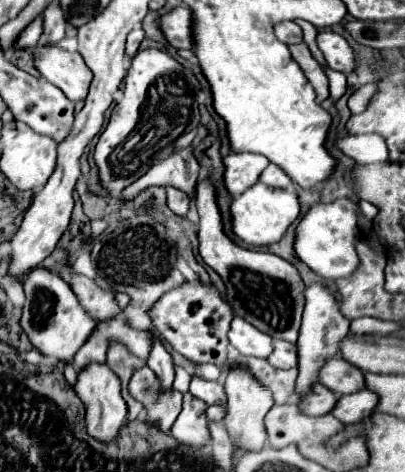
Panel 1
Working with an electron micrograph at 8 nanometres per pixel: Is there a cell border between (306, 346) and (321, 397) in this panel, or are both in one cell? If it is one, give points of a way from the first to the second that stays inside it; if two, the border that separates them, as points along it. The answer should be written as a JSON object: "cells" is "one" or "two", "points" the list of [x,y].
{"cells":"two","points":[[298,397],[300,395],[303,395],[304,393],[307,393],[310,390],[310,387],[312,387],[312,385],[316,381]]}

